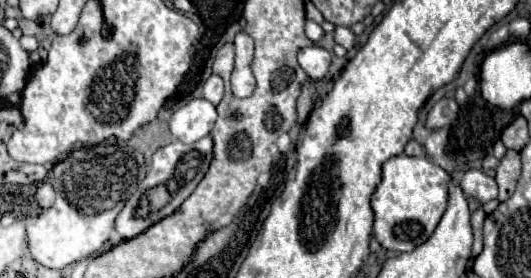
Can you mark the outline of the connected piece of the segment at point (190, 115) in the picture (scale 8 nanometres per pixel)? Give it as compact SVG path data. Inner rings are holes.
M195 98L181 106L169 122L171 134L183 144L193 144L205 138L217 120L217 110L205 98Z

